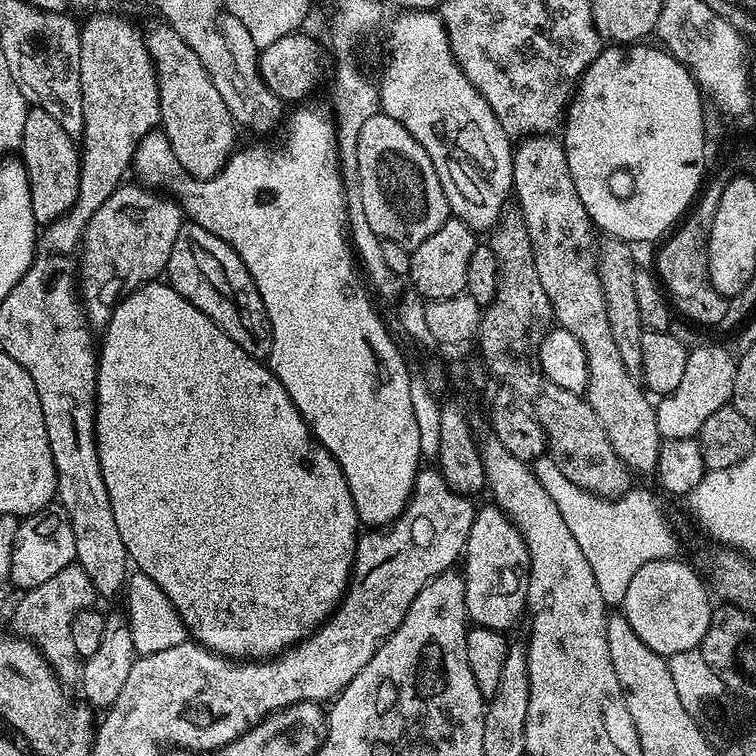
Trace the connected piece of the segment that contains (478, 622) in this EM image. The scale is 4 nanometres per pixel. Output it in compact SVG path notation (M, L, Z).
M481 507L474 518L474 526L470 526L470 538L463 561L462 575L470 585L468 590L468 614L473 625L489 628L495 632L507 633L523 617L528 603L528 571L530 558L524 535L516 529L515 524L501 508Z

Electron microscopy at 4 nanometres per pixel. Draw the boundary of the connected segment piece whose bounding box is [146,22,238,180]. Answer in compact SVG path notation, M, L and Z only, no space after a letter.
M166 22L147 29L148 53L156 67L158 98L160 99L159 127L174 150L174 158L188 171L189 176L211 180L225 170L237 147L237 125L222 102L222 94L214 90L214 82L206 74L206 66L198 62L198 54L178 38Z

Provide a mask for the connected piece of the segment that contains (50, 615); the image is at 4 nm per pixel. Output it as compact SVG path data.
M78 563L67 564L54 578L42 582L42 586L27 589L24 596L16 604L12 612L11 631L15 635L31 640L39 648L51 664L61 681L75 681L82 671L82 658L78 650L74 650L74 630L72 623L78 618L78 614L91 609L98 597L96 587L90 582L86 570Z

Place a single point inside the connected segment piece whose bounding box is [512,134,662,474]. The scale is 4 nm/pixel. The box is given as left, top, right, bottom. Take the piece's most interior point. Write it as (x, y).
(560, 231)

